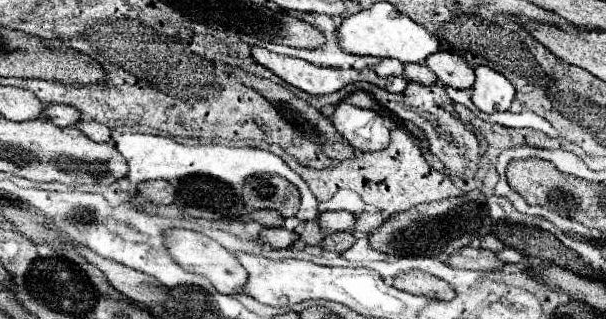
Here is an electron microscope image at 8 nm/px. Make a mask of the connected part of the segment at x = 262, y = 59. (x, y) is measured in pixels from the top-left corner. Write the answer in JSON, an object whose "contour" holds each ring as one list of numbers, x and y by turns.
{"contour":[[253,47,253,59,267,67,269,71,273,71,277,77,281,77,285,83,305,91,305,93,311,93,311,95,327,95,327,93,333,93,333,91,339,91,341,87,349,85,349,83,357,83,357,81,367,81,367,83,373,83,381,89,387,89,389,93,401,93,405,87,407,87,407,81,403,77,379,77,375,71,371,69,363,69,363,71,355,71,355,69,333,69,333,67,317,67,313,63,307,63,303,59,295,59,295,57,283,57,283,55,277,55,277,53,271,53,267,51,265,47]]}

